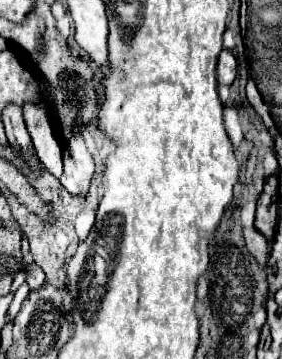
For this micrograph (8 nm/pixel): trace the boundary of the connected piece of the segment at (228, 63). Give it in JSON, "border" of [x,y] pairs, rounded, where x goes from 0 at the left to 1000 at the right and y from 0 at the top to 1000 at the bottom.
{"border":[[[784,139],[777,150],[777,173],[770,173],[770,228],[777,234],[826,234],[840,212],[840,167],[812,139]]]}

